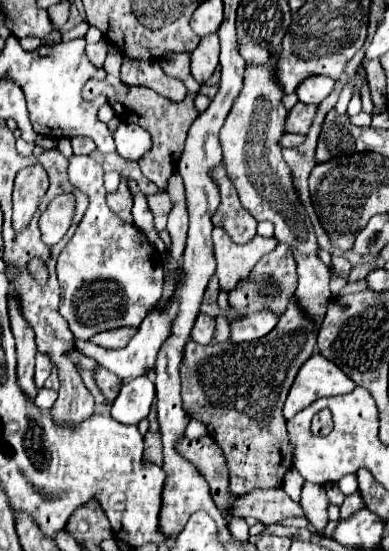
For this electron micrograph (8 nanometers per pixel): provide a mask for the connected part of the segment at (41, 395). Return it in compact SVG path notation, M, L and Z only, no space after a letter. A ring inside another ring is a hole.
M40 389L38 395L36 395L36 405L42 409L42 411L50 411L54 407L54 401L56 401L58 393L52 391L52 389Z

